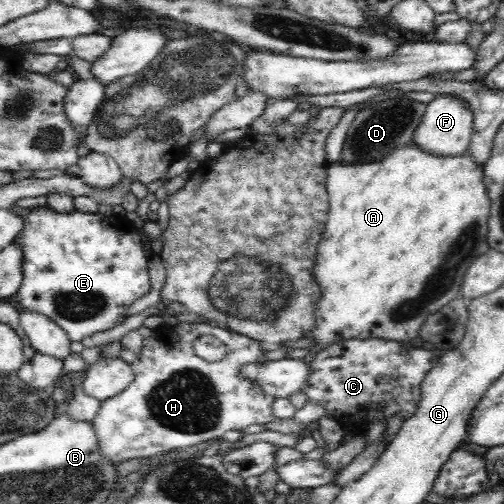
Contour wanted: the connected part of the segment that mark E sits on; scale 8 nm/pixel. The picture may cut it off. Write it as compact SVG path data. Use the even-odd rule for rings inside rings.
M47 205L32 208L28 216L22 217L22 232L16 243L23 248L23 278L13 303L18 310L36 310L46 314L72 342L81 342L97 332L112 330L131 314L130 306L150 292L151 281L148 271L150 251L142 249L139 233L129 223L125 227L114 226L115 216L89 214L80 211L59 214Z

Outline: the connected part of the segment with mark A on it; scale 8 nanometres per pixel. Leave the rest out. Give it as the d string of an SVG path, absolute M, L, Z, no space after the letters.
M411 142L408 146L396 146L380 159L368 159L365 162L341 162L337 160L336 162L330 163L330 166L327 168L326 182L325 187L328 192L329 199L329 210L328 210L328 219L324 226L324 232L322 234L322 240L317 246L316 251L316 266L315 266L315 281L319 283L320 290L323 290L323 293L320 295L319 304L315 306L315 327L316 330L312 330L306 339L316 342L316 346L330 347L332 344L337 344L343 342L345 339L372 339L380 338L387 339L390 341L397 341L405 343L410 341L413 343L419 343L419 331L421 326L424 324L424 321L434 314L437 310L440 310L442 306L446 306L451 300L454 300L456 297L460 296L461 286L463 285L463 279L466 272L469 270L469 267L472 265L474 259L484 254L489 249L487 244L488 242L488 220L490 220L490 199L488 199L487 187L484 186L483 181L483 168L484 164L479 164L475 162L475 159L471 157L470 150L466 150L464 154L458 155L442 155L442 154L432 154L431 151L423 150L423 147L415 146L415 143Z

